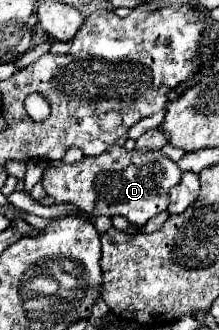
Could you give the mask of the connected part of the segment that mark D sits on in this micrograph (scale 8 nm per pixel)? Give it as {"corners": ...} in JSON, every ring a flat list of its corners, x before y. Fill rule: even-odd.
{"corners":[[111,145,111,149,101,153,99,157,83,157,79,163,73,163,73,165,63,163,61,167,47,169,47,173,43,175,43,185,45,185,47,195,51,195,55,203,75,203,79,209,87,211,93,217,121,215,135,225,145,225,147,219,167,209,169,189,181,181,181,173,183,171,179,169,179,165,163,157,161,151,159,153,135,153,135,151,127,151,125,147]]}

